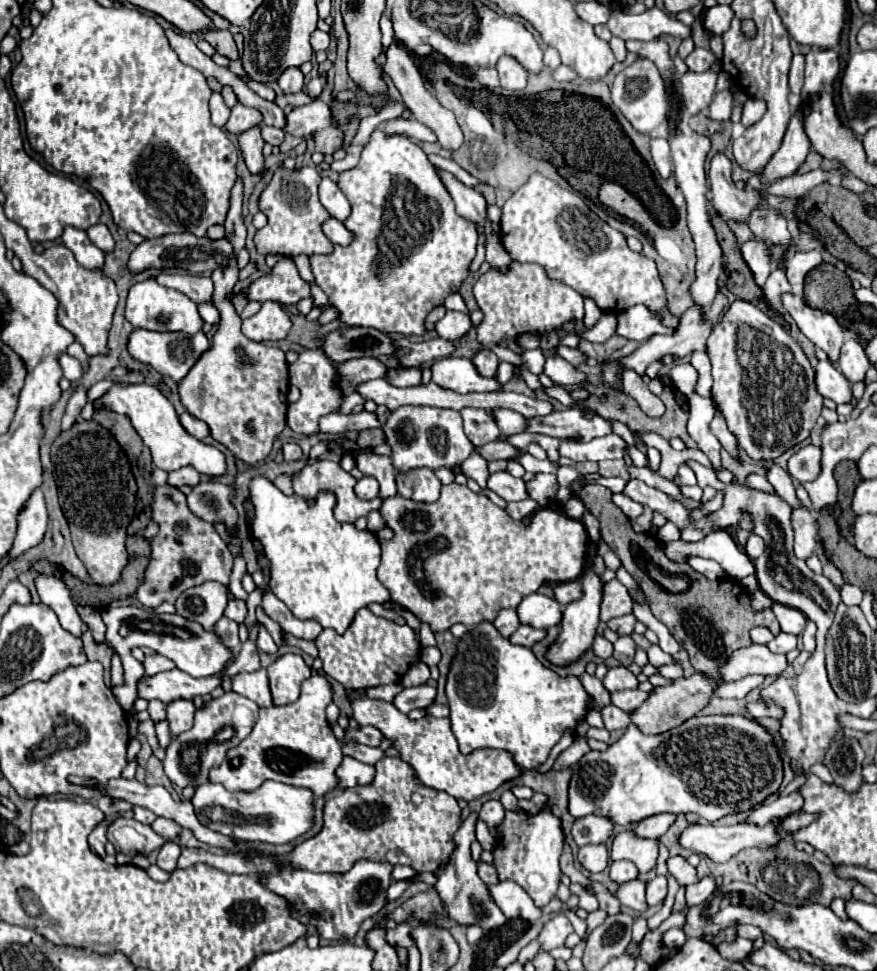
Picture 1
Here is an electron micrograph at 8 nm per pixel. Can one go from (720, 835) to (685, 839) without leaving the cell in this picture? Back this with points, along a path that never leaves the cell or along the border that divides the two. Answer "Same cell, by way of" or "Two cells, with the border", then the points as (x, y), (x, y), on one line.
Same cell, by way of (703, 835)

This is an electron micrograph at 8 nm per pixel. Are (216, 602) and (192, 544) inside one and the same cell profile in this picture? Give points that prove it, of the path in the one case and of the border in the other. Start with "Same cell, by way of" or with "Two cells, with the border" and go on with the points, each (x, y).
Two cells, with the border (173, 604), (176, 603), (178, 596), (182, 592), (194, 586), (201, 586), (204, 582), (216, 581), (228, 589)

